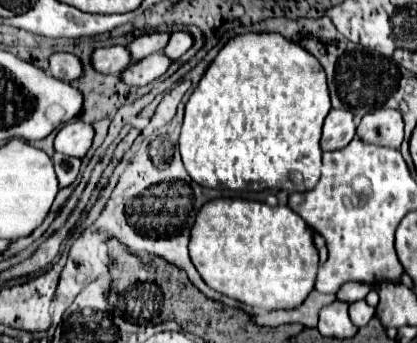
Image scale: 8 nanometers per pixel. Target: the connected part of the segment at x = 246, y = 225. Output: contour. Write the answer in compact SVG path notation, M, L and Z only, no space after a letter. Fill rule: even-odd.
M215 199L203 205L191 229L189 255L211 289L269 311L299 307L313 291L319 267L313 231L295 211L245 199Z

